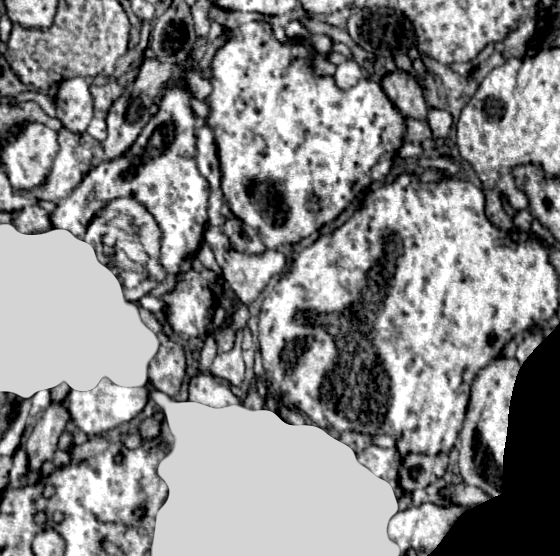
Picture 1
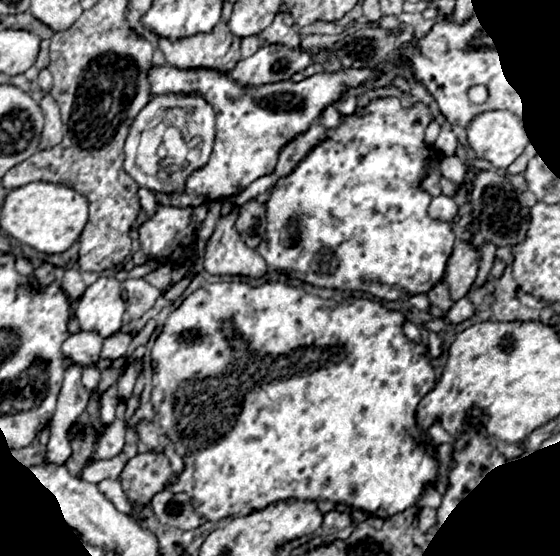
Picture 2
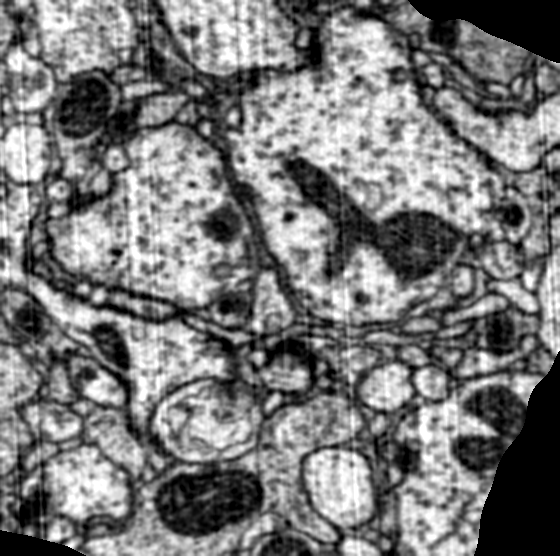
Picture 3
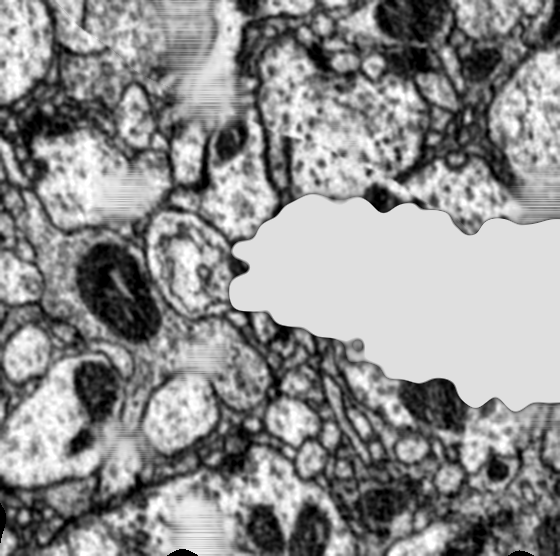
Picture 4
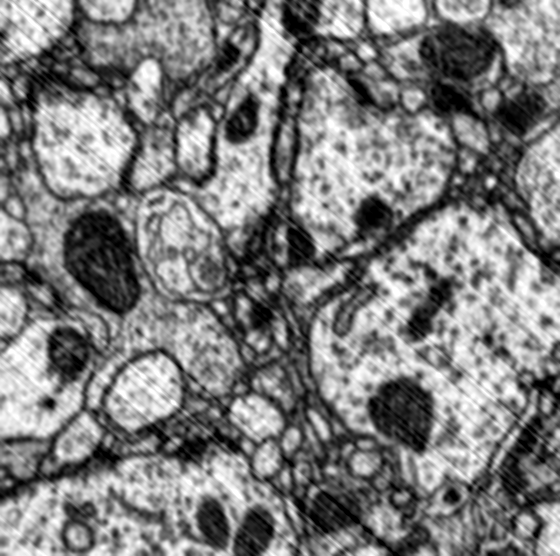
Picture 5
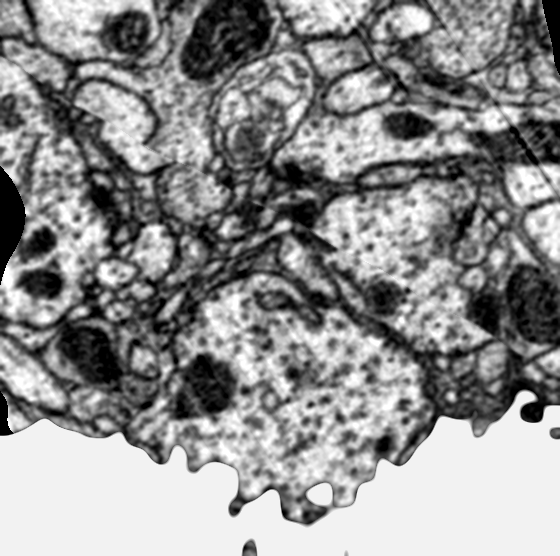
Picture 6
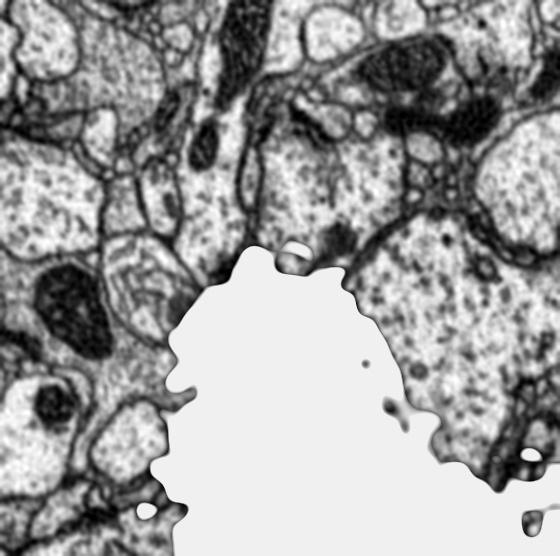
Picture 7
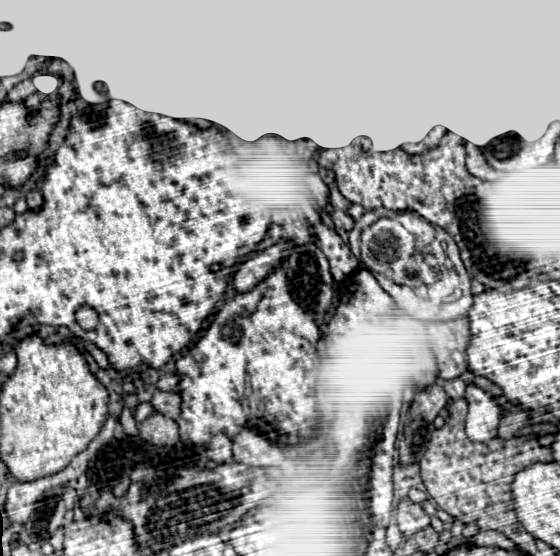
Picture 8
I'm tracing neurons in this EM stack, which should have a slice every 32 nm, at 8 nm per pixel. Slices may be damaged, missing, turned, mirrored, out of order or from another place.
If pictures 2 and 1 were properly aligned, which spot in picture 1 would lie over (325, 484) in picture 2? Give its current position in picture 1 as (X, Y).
(490, 339)

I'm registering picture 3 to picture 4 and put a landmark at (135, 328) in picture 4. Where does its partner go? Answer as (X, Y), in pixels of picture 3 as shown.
(245, 498)

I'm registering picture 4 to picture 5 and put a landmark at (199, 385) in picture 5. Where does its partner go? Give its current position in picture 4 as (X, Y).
(232, 399)

